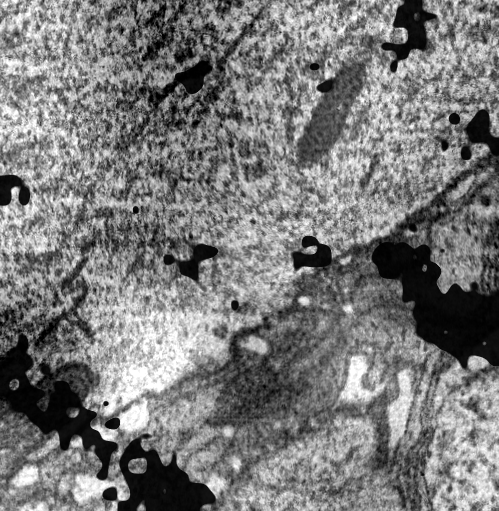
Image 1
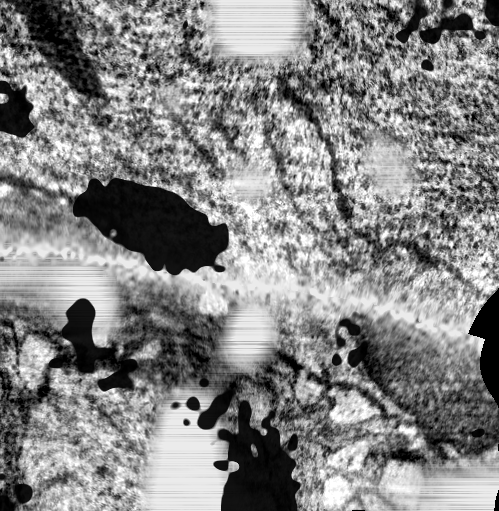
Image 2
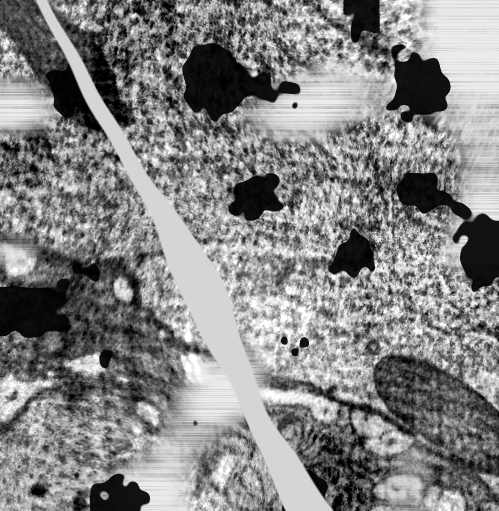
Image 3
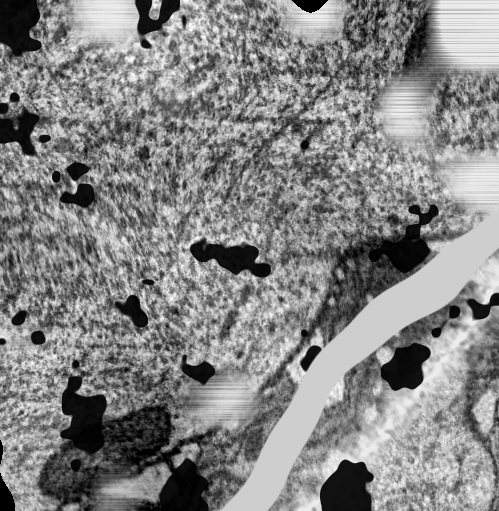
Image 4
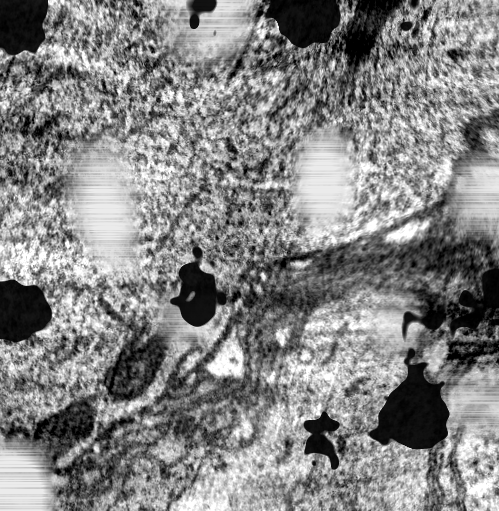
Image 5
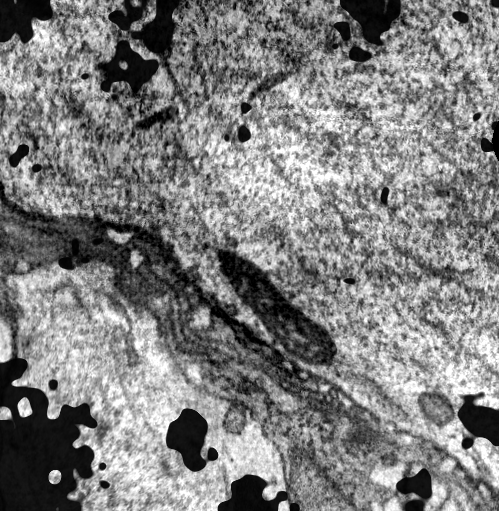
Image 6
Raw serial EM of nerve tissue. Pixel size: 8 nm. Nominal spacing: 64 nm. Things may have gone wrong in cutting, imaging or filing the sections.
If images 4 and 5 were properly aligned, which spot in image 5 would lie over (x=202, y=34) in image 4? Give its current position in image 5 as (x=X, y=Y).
(x=124, y=62)

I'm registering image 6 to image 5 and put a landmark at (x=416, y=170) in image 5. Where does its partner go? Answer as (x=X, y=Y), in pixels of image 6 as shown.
(x=22, y=176)

